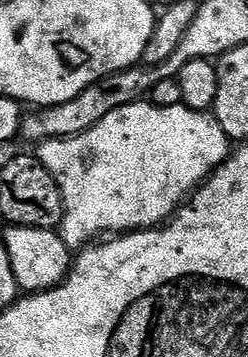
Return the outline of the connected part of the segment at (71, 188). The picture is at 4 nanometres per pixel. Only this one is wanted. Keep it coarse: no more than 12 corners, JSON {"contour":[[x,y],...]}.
{"contour":[[137,100],[37,157],[64,244],[162,227],[232,149]]}

